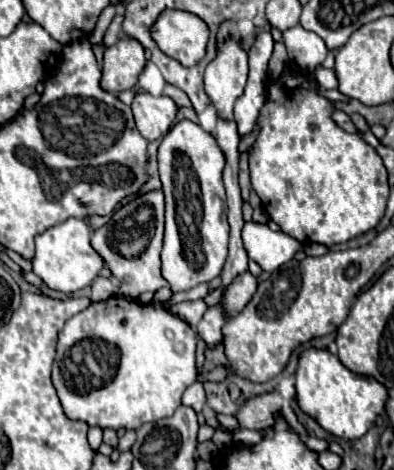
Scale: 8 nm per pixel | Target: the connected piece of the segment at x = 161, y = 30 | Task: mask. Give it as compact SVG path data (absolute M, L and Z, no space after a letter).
M163 10L149 28L159 50L183 66L195 66L207 52L209 26L185 10Z

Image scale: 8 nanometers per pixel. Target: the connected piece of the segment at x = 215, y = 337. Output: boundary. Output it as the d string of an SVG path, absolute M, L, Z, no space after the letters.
M217 304L217 306L213 306L213 308L209 308L209 310L205 312L205 316L201 318L201 322L197 324L197 332L201 334L201 338L205 340L207 346L213 348L215 344L223 342L221 328L223 328L225 322L227 322L227 318L225 318L225 314L223 314L221 304Z

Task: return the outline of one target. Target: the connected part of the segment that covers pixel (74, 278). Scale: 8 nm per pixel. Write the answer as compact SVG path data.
M69 218L53 228L47 228L43 234L35 238L37 254L33 258L33 272L41 276L41 280L49 288L59 292L71 294L75 290L89 286L105 264L103 258L91 246L91 234L93 234L91 226L87 224L87 220L81 218Z

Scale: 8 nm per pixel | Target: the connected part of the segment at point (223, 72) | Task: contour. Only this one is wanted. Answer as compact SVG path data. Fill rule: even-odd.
M241 42L219 44L217 58L205 70L205 92L221 120L233 118L233 104L243 94L247 82L247 54Z

